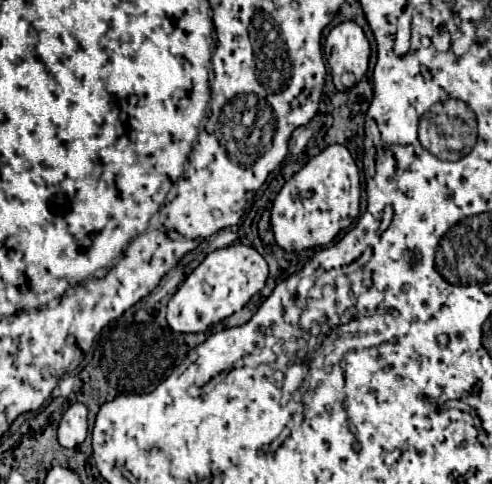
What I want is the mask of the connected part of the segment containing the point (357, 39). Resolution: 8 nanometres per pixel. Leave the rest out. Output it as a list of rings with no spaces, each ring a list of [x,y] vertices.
[[[356,22],[338,24],[326,36],[324,58],[330,66],[336,90],[340,92],[346,90],[344,84],[340,82],[344,72],[352,72],[356,76],[356,82],[360,82],[368,70],[368,58],[370,58],[370,44],[362,28]]]

